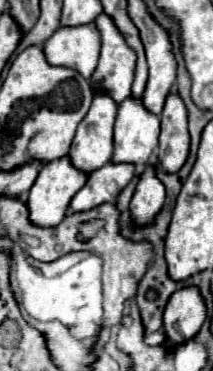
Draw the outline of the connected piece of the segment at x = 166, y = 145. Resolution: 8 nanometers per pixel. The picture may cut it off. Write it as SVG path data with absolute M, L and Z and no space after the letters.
M176 90L166 98L164 110L160 114L160 152L158 160L168 172L178 172L190 154L190 134L188 134L188 110L184 100Z

